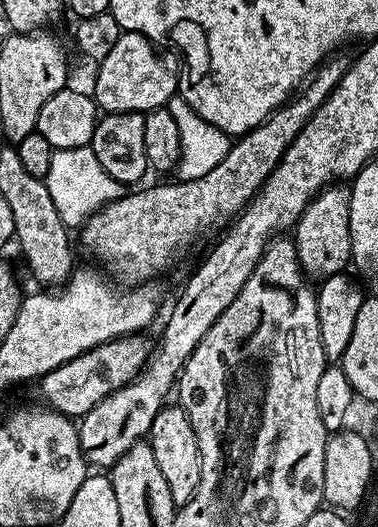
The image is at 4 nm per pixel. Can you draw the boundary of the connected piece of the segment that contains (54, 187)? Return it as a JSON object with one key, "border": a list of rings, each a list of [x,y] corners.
{"border":[[[91,147],[55,149],[50,158],[46,183],[50,198],[54,198],[54,207],[69,230],[79,229],[92,215],[122,194],[122,186],[102,170],[102,162],[94,158]]]}

